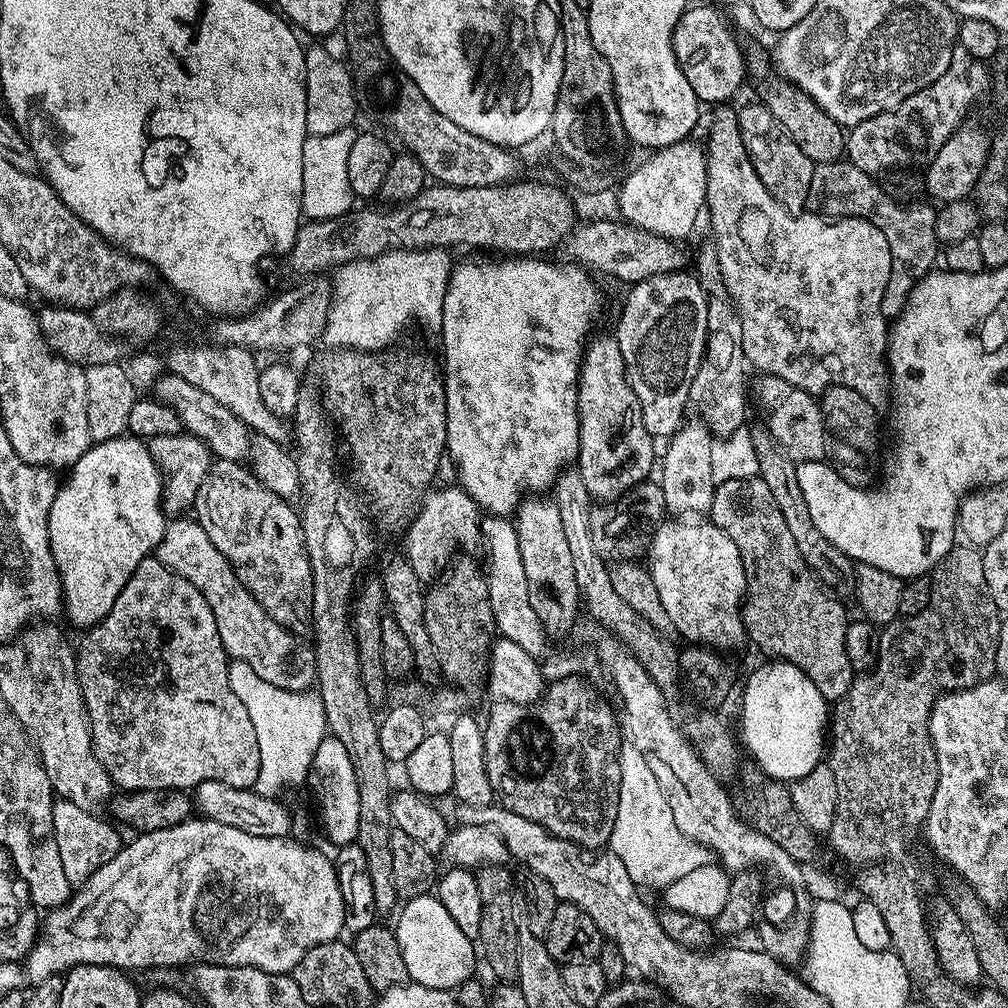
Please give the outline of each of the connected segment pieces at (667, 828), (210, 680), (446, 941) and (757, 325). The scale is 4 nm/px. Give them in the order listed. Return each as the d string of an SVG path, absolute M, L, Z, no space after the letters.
M623 743L620 750L620 793L618 794L618 818L614 818L614 830L610 834L607 847L611 855L616 856L622 866L626 866L626 874L641 890L660 888L666 890L678 878L686 878L686 874L698 870L698 866L713 863L714 857L707 848L694 843L678 825L674 823L674 813L670 811L670 802L666 802L666 794L662 786L658 786L658 778L646 766L646 758L634 750L634 746Z
M149 558L134 570L130 582L118 594L110 614L102 618L100 624L94 625L83 633L84 641L76 652L76 673L82 686L82 698L86 702L88 717L92 726L92 744L96 756L107 770L109 778L117 789L124 792L171 792L173 790L195 790L204 782L224 782L227 786L242 789L255 789L260 755L258 754L258 734L254 734L254 722L250 722L250 714L246 714L246 706L238 702L238 694L230 690L228 666L230 657L222 646L222 638L218 634L218 626L214 622L214 614L202 598L202 594L186 578L172 572L162 561Z
M434 894L407 900L403 906L394 931L399 949L402 950L402 958L405 959L409 979L428 989L459 989L475 975L478 952L473 939L455 925L454 918L450 917Z
M720 106L715 109L716 112L712 116L712 121L708 124L708 148L706 144L706 155L704 158L704 165L706 166L706 198L704 203L706 205L706 220L712 223L712 236L716 241L714 241L714 247L716 250L716 257L718 258L718 266L722 270L722 282L726 286L726 290L730 294L730 298L734 302L736 307L736 313L738 318L742 322L742 346L744 347L744 359L749 365L752 364L757 369L757 373L763 374L765 376L777 376L778 378L785 380L790 386L795 388L800 388L804 392L810 392L813 394L823 394L828 391L829 388L835 386L837 388L849 388L850 390L858 393L863 400L867 400L869 404L873 406L879 406L880 403L887 401L890 396L890 381L888 378L888 362L886 359L886 353L888 350L888 334L890 331L890 324L886 317L882 314L882 294L886 294L886 282L890 282L890 266L892 265L892 259L890 258L890 246L886 242L886 234L882 234L882 230L875 228L869 220L862 220L859 218L836 218L833 224L827 224L827 219L821 218L816 214L793 214L787 212L783 206L780 205L773 198L767 190L762 186L762 180L758 178L758 174L754 170L754 166L748 160L748 155L746 154L746 146L742 142L742 134L740 133L740 117L738 115L737 109L732 106Z

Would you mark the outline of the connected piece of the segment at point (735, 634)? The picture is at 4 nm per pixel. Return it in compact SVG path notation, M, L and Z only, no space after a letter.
M676 522L680 524L664 524L661 523L656 533L652 536L652 545L647 545L646 554L648 550L648 561L646 561L646 567L648 574L654 582L654 590L658 590L658 598L662 600L662 610L666 610L668 615L669 625L680 636L685 636L688 642L691 642L696 646L707 646L713 650L728 650L724 648L736 648L743 640L746 640L746 633L744 631L744 621L740 617L740 610L744 603L744 591L746 590L746 574L744 573L744 567L742 566L742 558L738 554L738 546L734 546L734 542L728 535L725 534L718 525L711 522L705 522L705 524L684 524L688 522Z

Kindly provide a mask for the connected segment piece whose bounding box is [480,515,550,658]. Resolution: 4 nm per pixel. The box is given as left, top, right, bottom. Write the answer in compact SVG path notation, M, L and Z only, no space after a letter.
M485 515L480 522L482 544L488 547L488 593L490 594L490 610L494 614L496 632L503 639L522 646L526 654L535 658L542 657L548 648L550 637L544 631L542 622L538 622L538 614L534 614L534 606L530 606L530 590L526 586L526 570L522 570L522 554L518 550L518 534L515 523L501 516Z

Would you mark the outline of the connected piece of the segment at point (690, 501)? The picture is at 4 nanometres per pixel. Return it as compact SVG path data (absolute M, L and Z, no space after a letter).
M692 418L680 425L680 428L667 441L668 449L664 452L664 461L659 461L658 483L665 509L677 512L677 517L684 518L687 512L711 513L714 485L710 474L710 454L714 437L708 427L699 419Z

